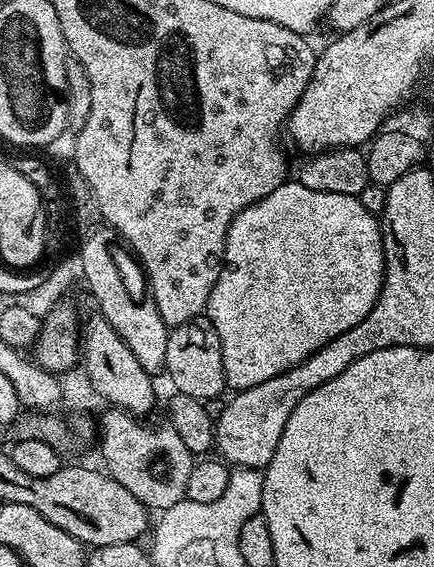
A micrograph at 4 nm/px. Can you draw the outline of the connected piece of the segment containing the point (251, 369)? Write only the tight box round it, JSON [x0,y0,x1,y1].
[206,182,384,392]

